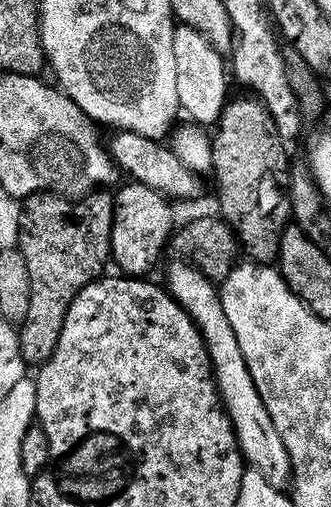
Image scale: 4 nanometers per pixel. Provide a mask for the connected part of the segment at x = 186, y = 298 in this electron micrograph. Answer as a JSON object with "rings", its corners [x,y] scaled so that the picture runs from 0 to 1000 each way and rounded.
{"rings":[[[580,517],[538,519],[550,521],[520,521],[508,529],[502,568],[553,604],[556,615],[574,619],[610,659],[640,716],[653,767],[665,771],[665,791],[689,811],[689,822],[713,850],[725,895],[779,935],[792,935],[792,943],[804,943],[804,951],[816,951],[816,959],[867,964],[882,951],[876,895],[864,895],[864,878],[816,826],[816,817],[804,817],[804,801],[767,761],[767,746],[755,746],[755,730],[731,706],[731,690],[719,690],[719,667],[707,667],[707,649],[695,645],[671,611],[656,562],[631,554]]]}

